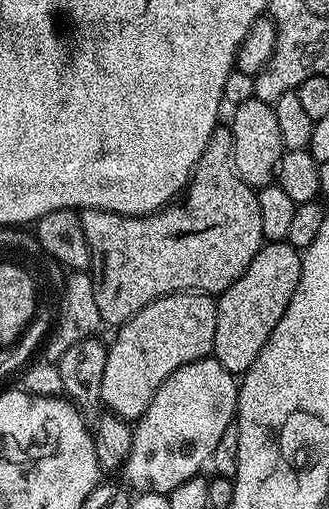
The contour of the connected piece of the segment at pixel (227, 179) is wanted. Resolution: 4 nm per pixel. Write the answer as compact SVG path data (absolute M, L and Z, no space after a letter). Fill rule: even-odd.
M220 125L214 131L213 137L210 138L210 144L204 149L200 161L194 166L194 173L190 177L184 194L175 199L173 203L167 203L165 207L160 208L159 211L153 211L150 215L117 215L111 211L101 211L100 209L87 207L81 212L81 216L82 224L84 225L84 235L88 237L88 245L90 246L92 267L96 272L96 286L94 289L96 293L96 309L100 309L100 317L103 324L106 325L109 325L109 323L114 323L113 325L127 323L137 311L144 309L144 305L156 301L162 295L174 295L178 291L193 291L195 293L221 293L226 291L242 276L244 269L248 269L248 265L256 257L256 253L262 248L264 242L262 230L260 229L258 196L255 188L248 186L238 176L236 161L234 160L232 133L229 126L226 125Z

